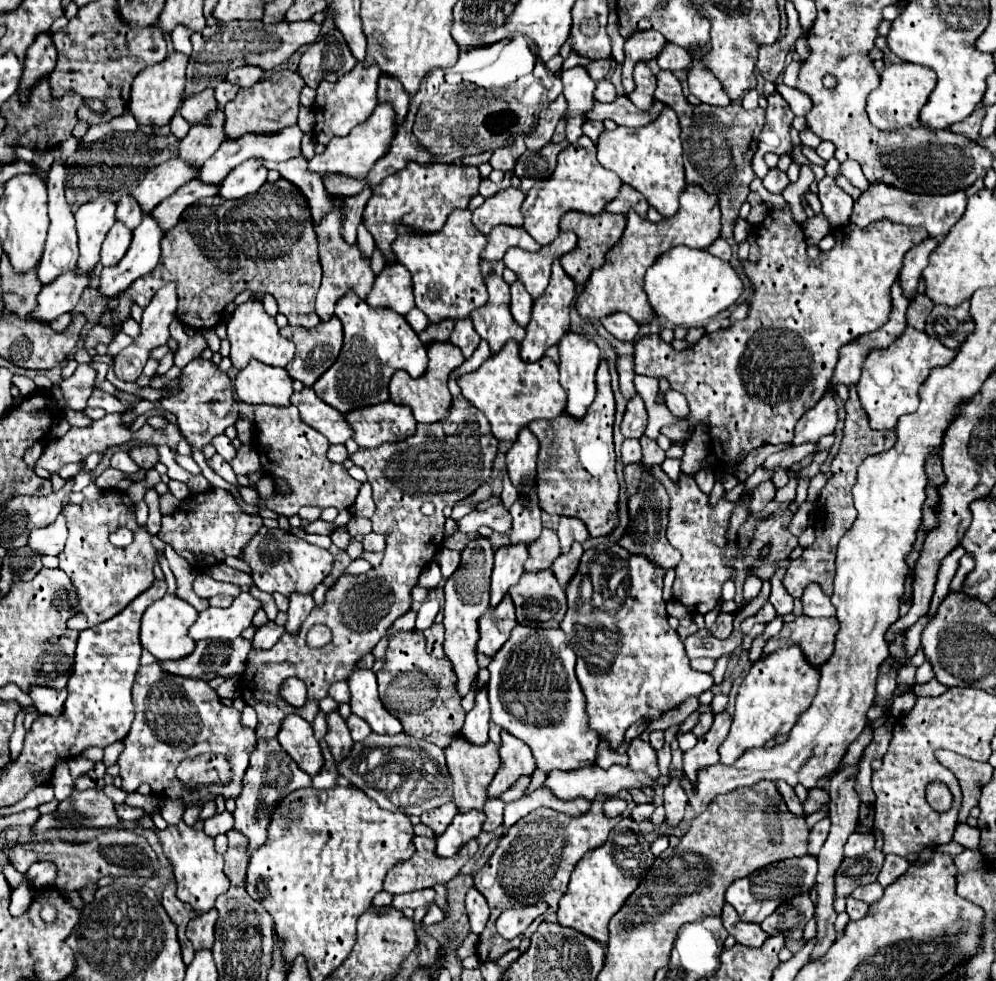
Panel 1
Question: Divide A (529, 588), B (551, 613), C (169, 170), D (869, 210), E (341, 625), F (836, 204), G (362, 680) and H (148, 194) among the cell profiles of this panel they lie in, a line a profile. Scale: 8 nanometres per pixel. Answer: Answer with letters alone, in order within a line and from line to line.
A B
C H
D
E
F
G

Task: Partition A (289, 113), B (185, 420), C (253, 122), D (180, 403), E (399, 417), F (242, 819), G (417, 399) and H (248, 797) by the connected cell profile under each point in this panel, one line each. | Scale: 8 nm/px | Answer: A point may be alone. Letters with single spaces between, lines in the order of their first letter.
A C
B D
E
F H
G

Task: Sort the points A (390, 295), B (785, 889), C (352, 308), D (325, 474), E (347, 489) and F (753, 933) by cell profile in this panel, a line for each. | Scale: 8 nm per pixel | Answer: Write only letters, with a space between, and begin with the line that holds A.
A
B
C
D E
F

